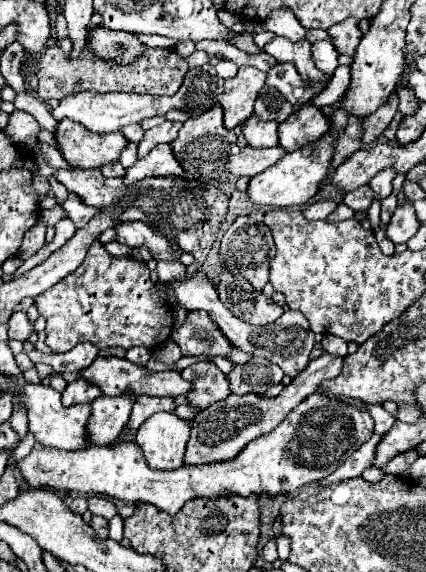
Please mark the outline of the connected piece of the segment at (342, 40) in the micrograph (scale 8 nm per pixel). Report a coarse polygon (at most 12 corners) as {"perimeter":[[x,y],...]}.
{"perimeter":[[348,18],[326,32],[340,54],[350,58],[360,42],[358,20]]}

